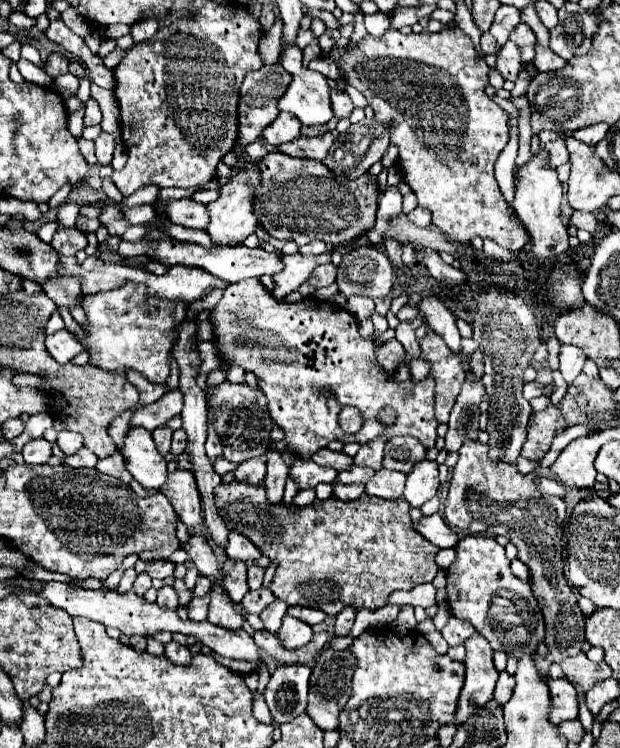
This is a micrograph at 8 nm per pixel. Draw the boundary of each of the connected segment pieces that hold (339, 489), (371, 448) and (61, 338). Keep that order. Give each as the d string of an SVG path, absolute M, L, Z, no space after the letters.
M335 480L331 486L333 486L331 498L339 498L339 500L343 500L343 502L355 500L355 498L361 496L363 490L365 490L363 484L349 484L349 486L345 486L345 484L337 484L337 480Z
M377 438L373 444L369 444L363 452L357 452L355 462L359 466L369 466L373 470L381 470L381 460L383 460L383 448L385 448L385 440Z
M59 330L51 336L47 336L45 346L47 346L47 352L51 354L51 358L55 358L55 362L59 362L59 364L67 364L73 356L83 352L81 342L67 330Z

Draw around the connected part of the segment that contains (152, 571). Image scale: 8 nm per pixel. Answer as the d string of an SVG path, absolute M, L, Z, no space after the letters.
M139 560L135 564L135 570L137 572L147 572L151 578L167 578L173 574L173 564L171 562L165 562L165 560L157 560L157 562L145 562L145 560Z

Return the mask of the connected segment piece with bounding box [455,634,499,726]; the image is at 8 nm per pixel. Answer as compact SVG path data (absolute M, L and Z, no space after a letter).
M473 634L467 642L465 656L465 684L457 702L455 726L461 726L477 708L483 708L495 690L495 682L499 672L493 666L493 650L485 638Z

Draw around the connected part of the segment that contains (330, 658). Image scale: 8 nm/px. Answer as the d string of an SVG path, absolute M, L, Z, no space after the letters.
M325 648L313 670L311 670L311 680L309 680L309 702L307 702L307 714L313 718L313 722L321 728L321 730L335 730L337 728L337 716L341 712L341 708L345 706L345 700L349 696L349 688L351 688L351 676L353 670L357 666L355 656L349 652L349 648L345 650L335 650L335 648Z

